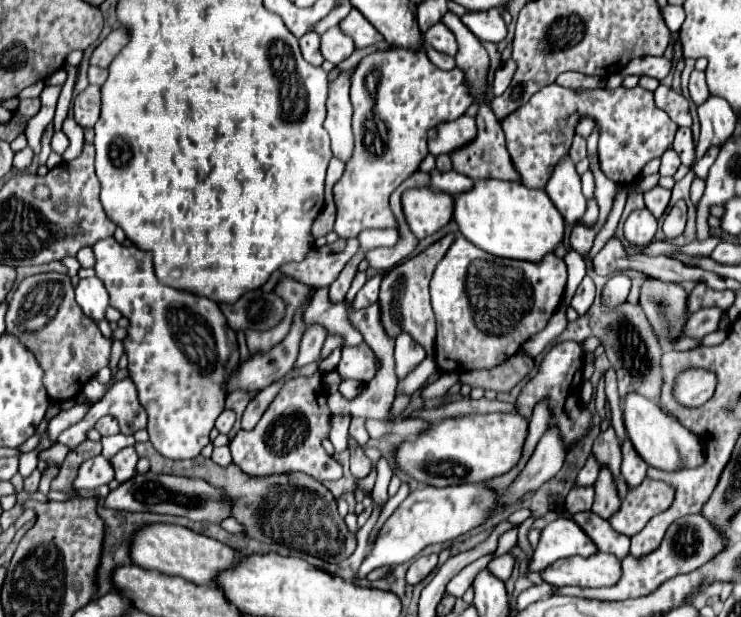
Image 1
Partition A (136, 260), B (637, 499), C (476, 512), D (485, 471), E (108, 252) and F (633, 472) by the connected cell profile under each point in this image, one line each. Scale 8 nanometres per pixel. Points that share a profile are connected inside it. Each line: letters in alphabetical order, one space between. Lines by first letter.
A E
B
C
D
F

